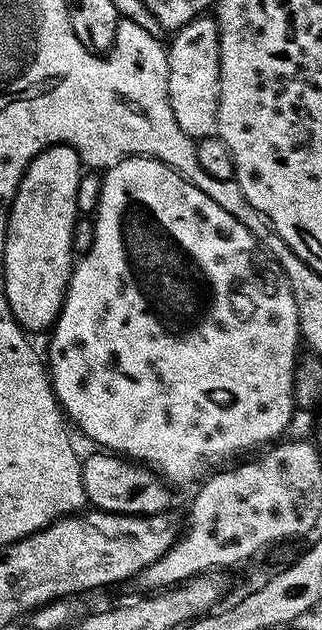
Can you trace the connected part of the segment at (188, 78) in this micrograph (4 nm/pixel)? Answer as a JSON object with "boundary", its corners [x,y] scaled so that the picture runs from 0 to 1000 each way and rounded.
{"boundary":[[[621,27],[602,30],[587,40],[575,40],[559,49],[540,51],[534,68],[525,68],[519,89],[525,90],[525,160],[537,167],[537,186],[550,186],[550,198],[562,198],[590,221],[661,221],[680,213],[680,175],[686,173],[686,52],[680,51],[680,32],[668,27]]]}

